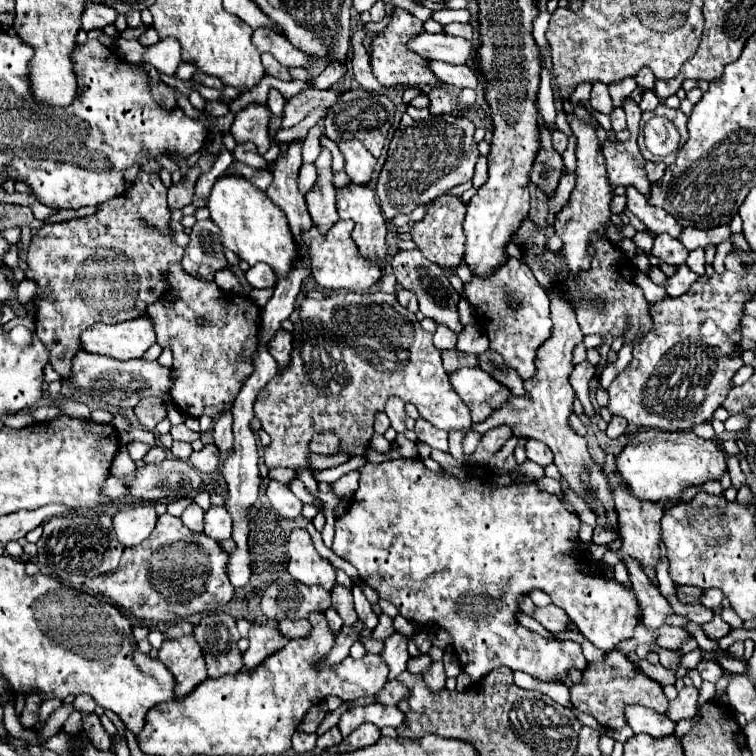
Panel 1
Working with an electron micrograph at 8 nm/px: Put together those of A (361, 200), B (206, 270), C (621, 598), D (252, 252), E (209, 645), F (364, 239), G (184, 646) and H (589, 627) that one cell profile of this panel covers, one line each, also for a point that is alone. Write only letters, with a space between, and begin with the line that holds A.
A F
B
C H
D
E
G

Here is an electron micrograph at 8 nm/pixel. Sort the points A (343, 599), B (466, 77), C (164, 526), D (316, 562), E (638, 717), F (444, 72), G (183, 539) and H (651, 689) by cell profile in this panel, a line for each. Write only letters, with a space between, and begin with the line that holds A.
A
B F
C G
D
E
H

